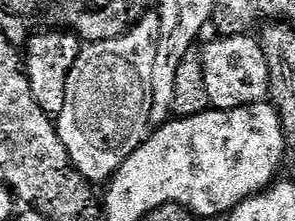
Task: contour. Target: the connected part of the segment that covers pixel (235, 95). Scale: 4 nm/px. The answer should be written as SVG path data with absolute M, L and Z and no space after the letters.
M224 35L202 49L206 91L213 109L237 109L259 105L269 96L268 64L259 40L252 35Z

